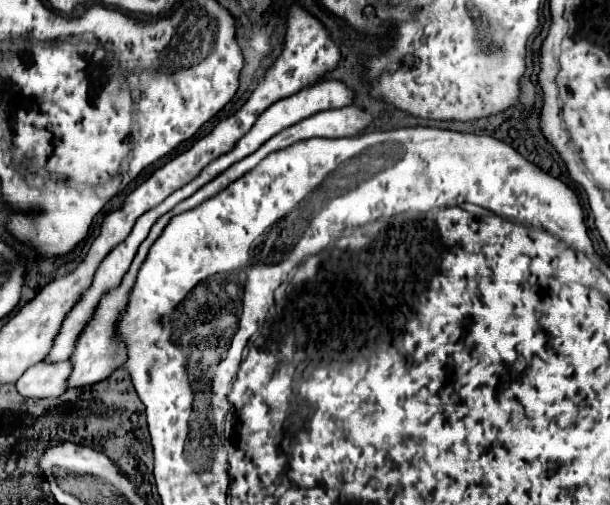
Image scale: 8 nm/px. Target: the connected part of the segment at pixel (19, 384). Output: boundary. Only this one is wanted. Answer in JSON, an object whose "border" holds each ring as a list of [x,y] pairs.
{"border":[[[70,361],[58,365],[38,363],[26,369],[26,373],[16,381],[16,391],[26,399],[58,397],[66,391],[68,375],[70,375]]]}

